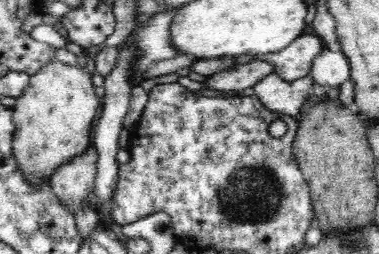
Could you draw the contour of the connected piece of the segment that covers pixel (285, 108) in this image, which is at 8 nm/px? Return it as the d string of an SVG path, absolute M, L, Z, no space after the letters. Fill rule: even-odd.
M273 72L255 83L250 93L259 97L263 106L271 112L297 118L303 104L312 94L313 82L310 75L293 82L285 82Z

